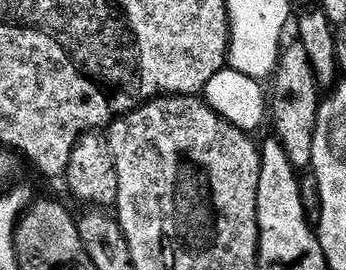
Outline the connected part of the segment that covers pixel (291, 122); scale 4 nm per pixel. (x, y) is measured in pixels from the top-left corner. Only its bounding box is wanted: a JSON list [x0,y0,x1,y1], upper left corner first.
[267,43,323,167]

